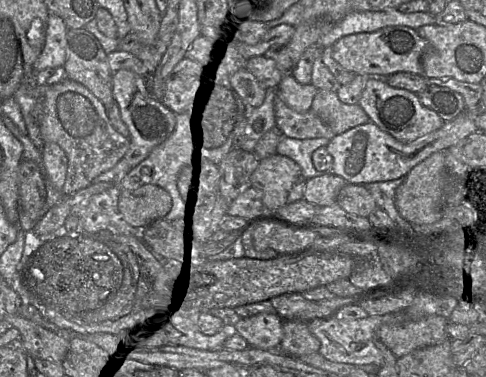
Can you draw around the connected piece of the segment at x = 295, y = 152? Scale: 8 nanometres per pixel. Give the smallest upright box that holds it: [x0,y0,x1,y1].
[276,136,329,179]

